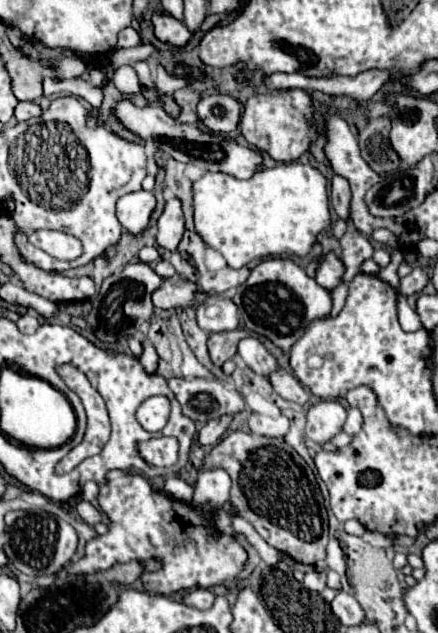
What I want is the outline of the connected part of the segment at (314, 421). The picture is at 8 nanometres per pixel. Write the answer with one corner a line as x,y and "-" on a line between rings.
336,399
318,401
306,413
306,437
314,443
330,441
342,429
344,419
346,409

